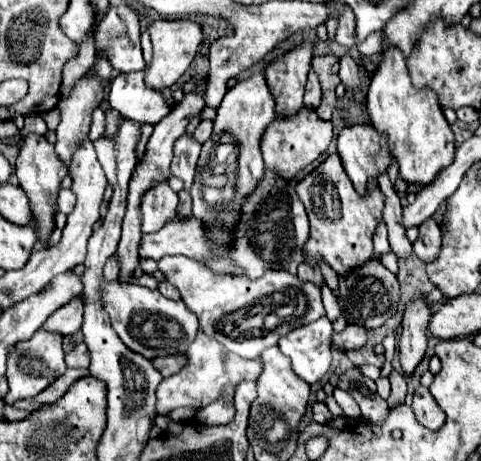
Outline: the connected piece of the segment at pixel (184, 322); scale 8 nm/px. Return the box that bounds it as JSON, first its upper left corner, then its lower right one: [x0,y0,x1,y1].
[101,279,199,359]

